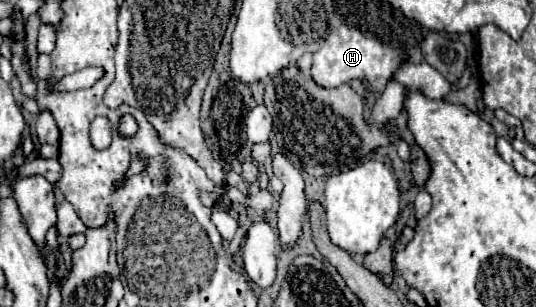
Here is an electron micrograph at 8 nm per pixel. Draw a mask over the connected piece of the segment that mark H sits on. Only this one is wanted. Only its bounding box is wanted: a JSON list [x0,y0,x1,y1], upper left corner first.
[310,25,406,93]

